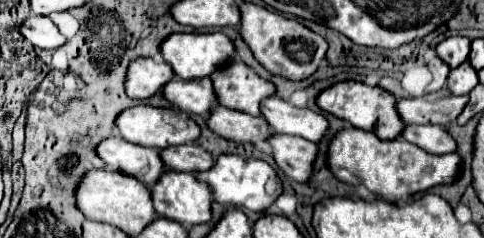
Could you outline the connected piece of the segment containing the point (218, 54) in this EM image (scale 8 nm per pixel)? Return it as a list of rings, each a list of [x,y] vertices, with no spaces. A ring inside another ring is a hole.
[[[175,33],[163,39],[159,49],[161,49],[161,57],[173,67],[179,79],[207,77],[213,69],[225,65],[235,55],[233,43],[223,33]]]

